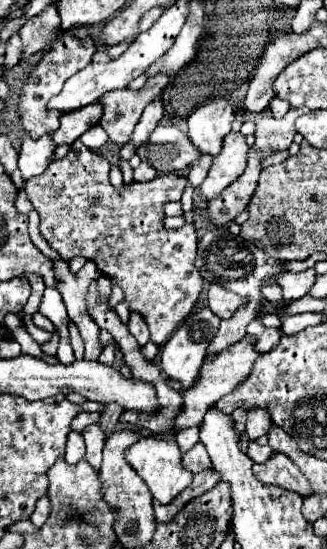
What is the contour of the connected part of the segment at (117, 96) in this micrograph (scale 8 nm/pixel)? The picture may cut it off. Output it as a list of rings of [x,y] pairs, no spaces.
[[[158,74],[150,78],[140,90],[110,90],[102,96],[100,104],[104,106],[104,116],[100,120],[100,126],[106,130],[112,142],[126,144],[130,138],[130,132],[138,124],[144,108],[162,96],[162,92],[168,86],[168,76]]]

